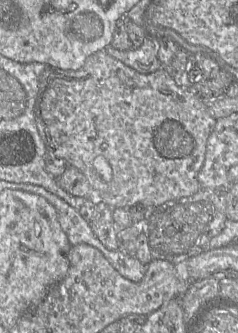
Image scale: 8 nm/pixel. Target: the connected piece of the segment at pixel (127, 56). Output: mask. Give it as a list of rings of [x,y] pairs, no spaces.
[[[146,35],[144,42],[139,48],[122,51],[109,44],[104,50],[110,56],[141,74],[153,73],[162,67],[157,58],[158,39],[150,35]]]

